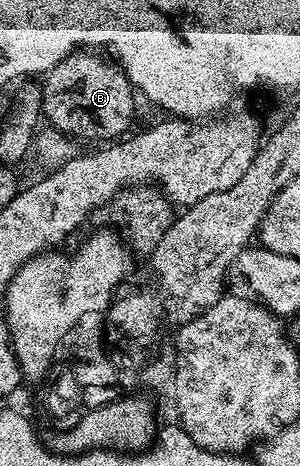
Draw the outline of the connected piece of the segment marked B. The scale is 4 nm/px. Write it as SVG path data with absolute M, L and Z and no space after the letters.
M95 50L73 52L42 77L41 85L42 115L54 131L76 141L103 140L99 142L115 142L132 131L137 96L114 59Z

